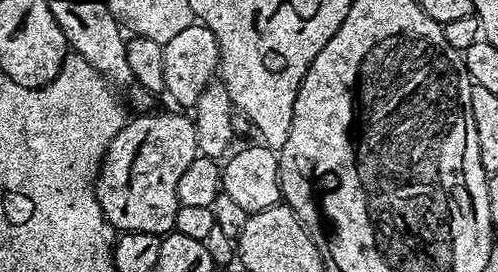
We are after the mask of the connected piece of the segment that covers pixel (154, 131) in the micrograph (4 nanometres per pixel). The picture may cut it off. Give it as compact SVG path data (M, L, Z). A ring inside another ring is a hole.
M148 113L133 121L131 118L112 140L102 166L106 177L108 173L106 216L109 223L120 231L146 231L161 235L173 232L176 228L176 213L181 206L179 184L197 155L196 123L191 116L183 117L180 113Z

